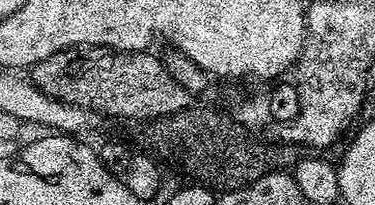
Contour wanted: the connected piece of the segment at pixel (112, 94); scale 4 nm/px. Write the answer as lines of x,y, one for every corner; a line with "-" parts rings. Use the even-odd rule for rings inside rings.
74,47
68,50
61,50
60,52
53,53
52,56
47,58
46,60
42,60
31,69
30,78
33,84
41,93
46,95
49,98
56,99
66,104
70,105
78,105
79,107
88,107
88,109
92,109
96,112
99,112
102,116
116,116
118,118
130,118
132,120
140,120
139,122
147,122
156,118
164,118
164,117
173,117
175,114
178,114
182,110
189,109
194,102
193,94
186,90
182,84
178,84
170,74
168,74
164,64
163,59
161,57
157,58
153,55
154,53
149,51
131,51
131,52
121,52
121,51
105,51
105,52
94,52
91,58
86,58
85,54
87,54
83,49
79,47

